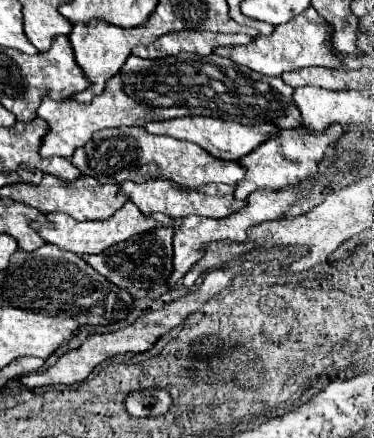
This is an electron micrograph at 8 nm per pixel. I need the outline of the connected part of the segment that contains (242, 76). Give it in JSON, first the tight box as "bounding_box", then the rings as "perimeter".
{"bounding_box":[38,52,300,158],"perimeter":[[[182,52],[180,56],[170,56],[162,60],[144,60],[138,56],[130,56],[122,70],[106,84],[104,94],[96,96],[92,102],[82,104],[76,100],[50,100],[44,98],[38,116],[44,118],[50,124],[50,132],[42,142],[40,154],[44,158],[62,156],[70,158],[78,146],[84,146],[90,136],[102,128],[114,128],[114,126],[144,126],[146,122],[156,120],[170,120],[178,116],[212,116],[222,120],[232,120],[240,124],[274,124],[278,128],[298,128],[300,126],[300,110],[292,98],[294,88],[284,84],[280,76],[264,76],[254,70],[248,70],[246,66],[240,66],[232,62],[230,58],[222,58],[216,54],[200,56]]]}

